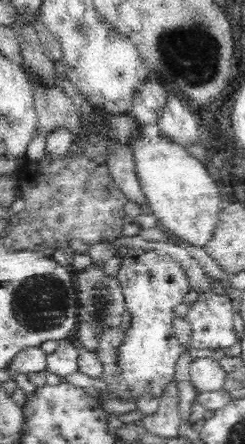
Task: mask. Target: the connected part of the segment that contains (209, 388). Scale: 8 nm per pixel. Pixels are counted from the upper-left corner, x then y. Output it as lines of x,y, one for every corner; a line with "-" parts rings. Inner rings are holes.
212,357
194,358
189,364
191,384
197,393
218,392
223,390
224,380
227,376
220,363

